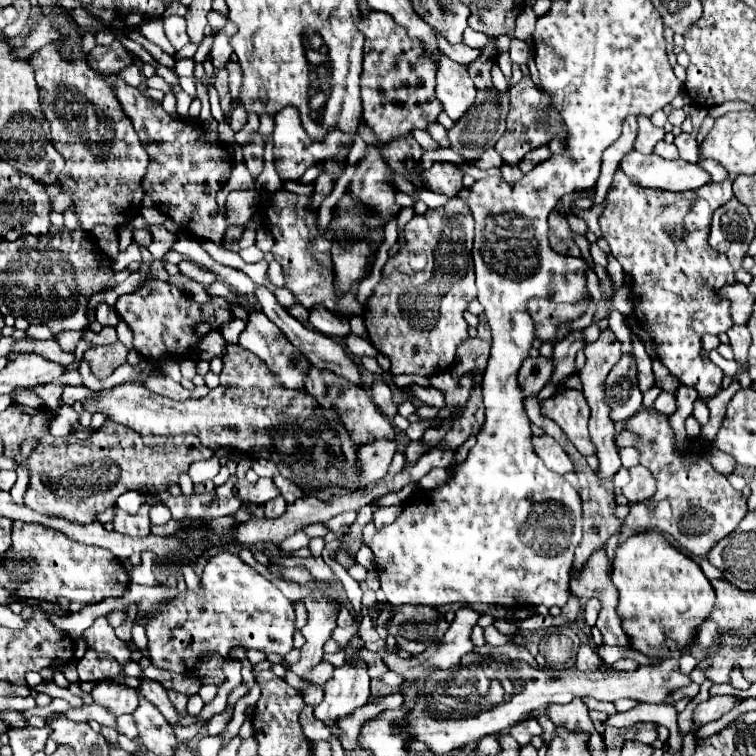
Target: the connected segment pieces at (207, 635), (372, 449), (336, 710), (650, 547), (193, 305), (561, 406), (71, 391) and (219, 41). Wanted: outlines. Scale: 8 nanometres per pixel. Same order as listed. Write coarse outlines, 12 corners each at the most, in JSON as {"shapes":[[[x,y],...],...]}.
{"shapes":[[[230,551],[204,593],[146,623],[150,661],[192,671],[242,645],[286,655],[292,601]],[[374,439],[358,453],[362,475],[354,487],[382,479],[396,439]],[[350,641],[346,665],[324,683],[314,717],[342,737],[338,721],[368,703],[370,677],[364,663],[350,661],[362,649]],[[658,533],[616,547],[630,647],[682,653],[714,609],[702,569]],[[164,281],[116,301],[144,357],[190,353],[192,327],[232,319],[230,303],[192,301]],[[578,389],[544,399],[556,421],[582,455],[596,453],[590,409]],[[64,387],[62,401],[72,405],[95,396],[88,387]],[[226,25],[214,37],[210,61],[222,69],[232,55],[230,37],[234,27]]]}

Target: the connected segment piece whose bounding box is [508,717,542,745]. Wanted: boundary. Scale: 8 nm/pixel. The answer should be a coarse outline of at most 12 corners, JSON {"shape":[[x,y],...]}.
{"shape":[[522,719],[508,731],[520,745],[542,735],[538,721]]}

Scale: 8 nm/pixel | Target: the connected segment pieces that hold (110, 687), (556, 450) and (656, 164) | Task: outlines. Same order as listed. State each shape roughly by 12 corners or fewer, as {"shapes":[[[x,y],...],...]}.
{"shapes":[[[110,681],[90,695],[116,715],[134,713],[136,689]],[[532,437],[544,465],[560,475],[576,471],[552,437]],[[632,149],[620,171],[644,187],[688,191],[710,175],[684,159]]]}

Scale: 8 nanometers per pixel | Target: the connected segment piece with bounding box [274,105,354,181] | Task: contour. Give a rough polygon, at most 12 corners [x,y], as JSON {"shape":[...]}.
{"shape":[[300,111],[274,117],[274,159],[282,181],[352,147],[352,135],[330,129],[308,145]]}

